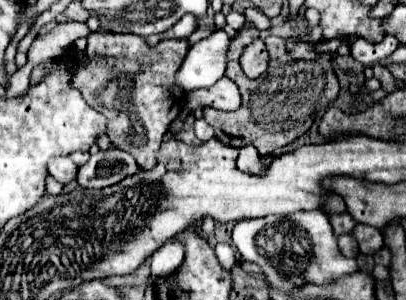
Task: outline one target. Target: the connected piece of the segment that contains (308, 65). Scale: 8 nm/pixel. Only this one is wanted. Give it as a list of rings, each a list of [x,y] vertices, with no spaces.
[[[242,28],[234,40],[230,40],[226,58],[226,76],[234,80],[242,94],[242,106],[234,112],[224,112],[216,108],[204,108],[204,120],[216,130],[216,138],[234,148],[242,148],[246,144],[254,144],[260,156],[272,154],[274,148],[292,144],[298,136],[308,132],[316,116],[338,96],[338,80],[332,76],[332,58],[326,54],[318,54],[314,44],[292,42],[278,36],[268,38],[268,70],[250,80],[238,64],[242,50],[258,38],[256,28]]]

